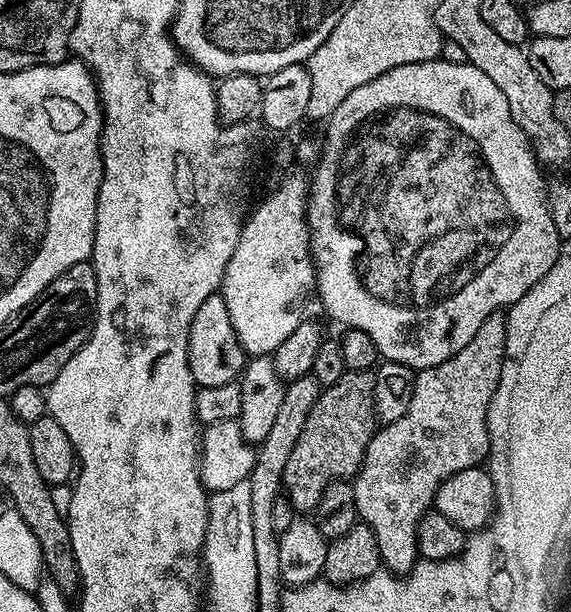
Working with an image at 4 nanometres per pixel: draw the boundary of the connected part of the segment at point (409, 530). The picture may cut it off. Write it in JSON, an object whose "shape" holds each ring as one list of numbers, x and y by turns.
{"shape":[[496,311,490,317,486,317,486,321,482,321,482,325,478,328,478,333,474,333,474,338,470,340,470,345,458,349,458,353,454,353,454,357,450,357,446,361,442,361,442,365,434,365,427,367,424,371,415,372,412,380,412,392,410,393,410,405,406,408,406,413,402,413,402,417,398,417,398,421,383,424,372,436,370,445,364,454,364,460,359,471,356,472,351,480,354,489,354,505,356,506,356,514,374,533,374,541,378,541,378,553,380,554,380,562,392,574,405,576,418,561,418,552,416,549,416,530,418,529,418,521,422,521,422,517,436,502,436,490,454,473,462,473,464,469,481,466,487,460,488,450,490,449,490,437,488,436,488,406,494,397,494,393,498,389,498,381,502,373,502,365,504,364,504,354,506,353,506,325,508,324,508,316,504,311]]}

